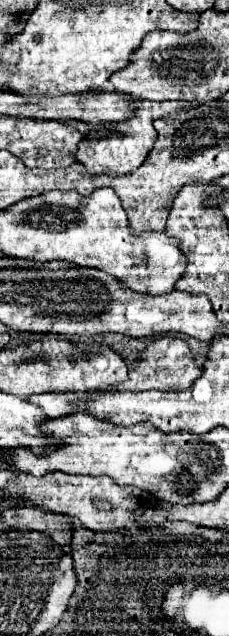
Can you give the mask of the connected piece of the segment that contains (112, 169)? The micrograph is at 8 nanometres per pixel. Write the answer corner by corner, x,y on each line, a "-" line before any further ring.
139,100
137,112
129,122
123,122
121,126
97,126
97,130
115,128
121,132
121,136
103,136
101,140
83,140
77,152
77,162
81,162
89,174
129,174
137,170
143,160
147,158
147,152
153,148
157,139
157,132
153,127
153,121
159,116
165,116
169,112
179,112
181,108
193,108
197,104
181,104
181,102
153,102
153,100

